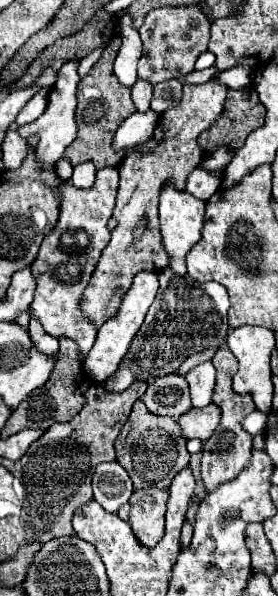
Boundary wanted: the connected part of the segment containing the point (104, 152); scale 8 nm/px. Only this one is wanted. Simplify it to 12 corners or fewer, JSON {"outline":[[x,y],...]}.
{"outline":[[121,37],[79,81],[75,141],[65,159],[75,167],[117,167],[115,129],[135,113],[113,61]]}

